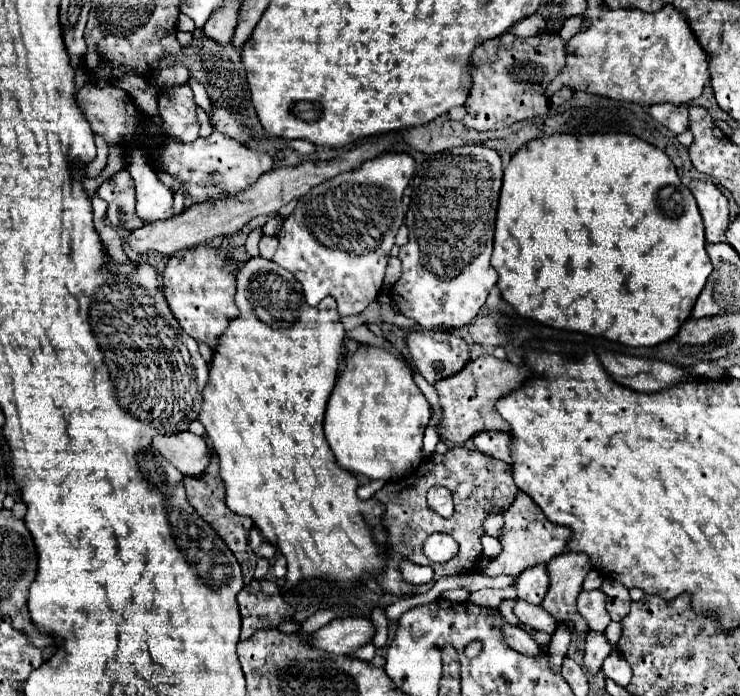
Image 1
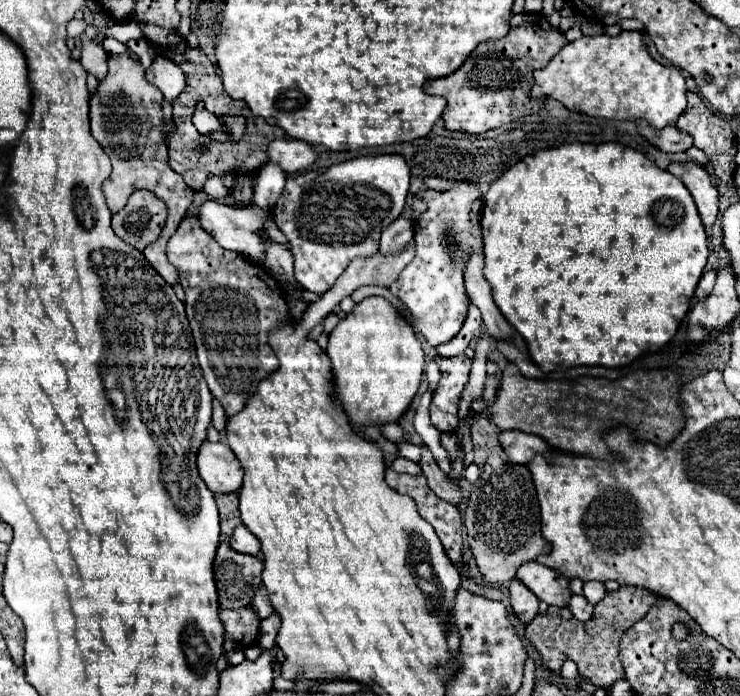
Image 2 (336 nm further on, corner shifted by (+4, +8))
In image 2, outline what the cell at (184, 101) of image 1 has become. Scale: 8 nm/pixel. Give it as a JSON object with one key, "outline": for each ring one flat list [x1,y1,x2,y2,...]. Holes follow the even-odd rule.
{"outline":[[164,57,154,59,154,63,146,69,146,79,162,89,164,99,168,101,174,101,174,97,178,97,178,93,182,93,182,89,186,87,184,73,178,69,178,65,166,61]]}

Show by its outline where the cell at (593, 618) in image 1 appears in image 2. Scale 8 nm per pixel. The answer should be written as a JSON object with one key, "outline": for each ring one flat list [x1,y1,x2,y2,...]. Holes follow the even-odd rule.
{"outline":[[574,595,574,597,570,599,568,609,572,611,572,615,574,615,578,621,588,621,588,619,592,617,592,611,594,611,594,607,586,601,584,595]]}

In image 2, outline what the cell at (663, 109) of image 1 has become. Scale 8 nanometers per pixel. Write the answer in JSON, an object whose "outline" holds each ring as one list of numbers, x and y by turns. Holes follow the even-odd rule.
{"outline":[[638,121,638,133,642,137,646,137,650,145,658,147,664,153,682,153,692,147,690,137,686,137,684,133,678,133,678,129,674,129,674,127,666,127,666,129,656,131,646,121]]}

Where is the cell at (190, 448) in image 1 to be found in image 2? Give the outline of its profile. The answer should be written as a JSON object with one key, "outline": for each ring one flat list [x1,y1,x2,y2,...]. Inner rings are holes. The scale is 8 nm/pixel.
{"outline":[[202,443,198,451,198,471,212,493,238,493,244,469,226,443]]}

